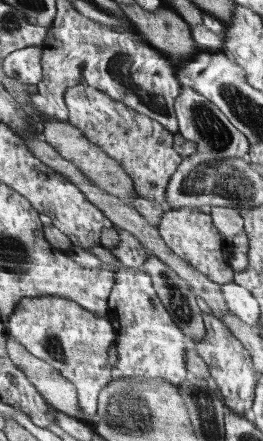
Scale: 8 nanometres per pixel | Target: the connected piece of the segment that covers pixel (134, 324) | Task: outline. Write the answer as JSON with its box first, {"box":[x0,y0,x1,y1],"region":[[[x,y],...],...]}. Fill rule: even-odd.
{"box":[108,269,192,385],"region":[[[142,269],[118,270],[109,305],[108,315],[114,323],[119,345],[119,376],[162,377],[176,385],[188,380],[191,374],[186,365],[186,348],[192,346],[191,342],[168,313],[148,272]]]}

